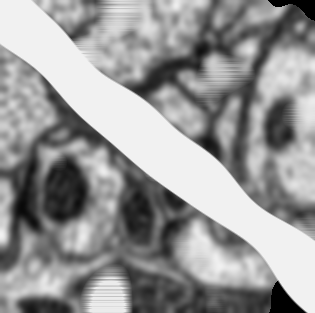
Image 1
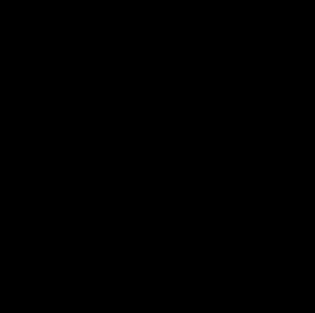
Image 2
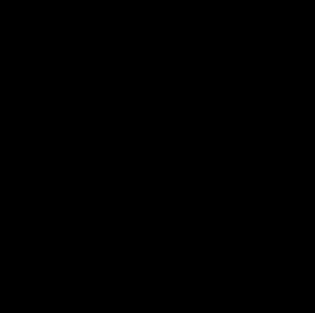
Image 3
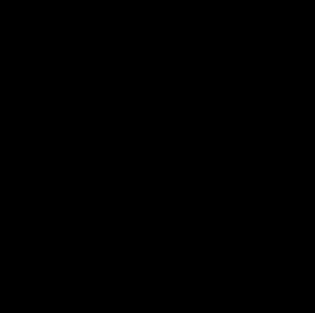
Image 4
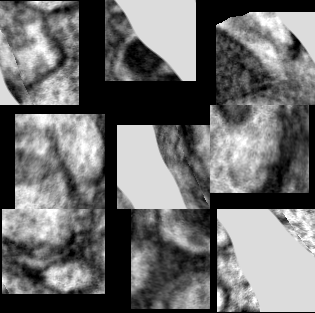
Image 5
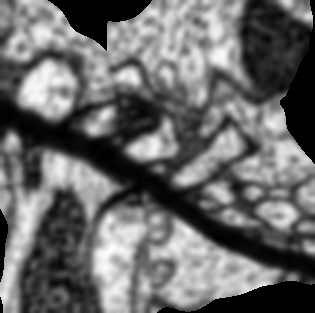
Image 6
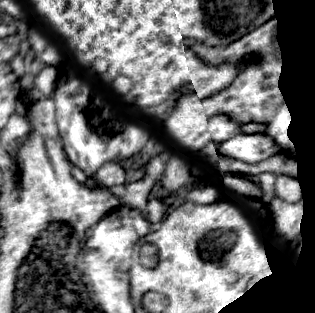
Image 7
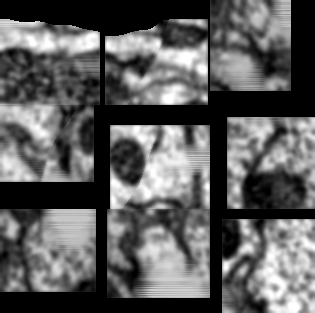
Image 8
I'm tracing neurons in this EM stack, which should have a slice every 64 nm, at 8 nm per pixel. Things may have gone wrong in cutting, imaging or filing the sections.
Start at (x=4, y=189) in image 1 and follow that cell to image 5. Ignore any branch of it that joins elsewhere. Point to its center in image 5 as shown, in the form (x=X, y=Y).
(x=71, y=275)

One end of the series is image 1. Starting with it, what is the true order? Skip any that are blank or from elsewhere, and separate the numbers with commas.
1, 8, 6, 7, 5

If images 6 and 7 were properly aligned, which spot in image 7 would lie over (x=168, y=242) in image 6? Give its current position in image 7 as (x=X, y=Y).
(x=164, y=271)

